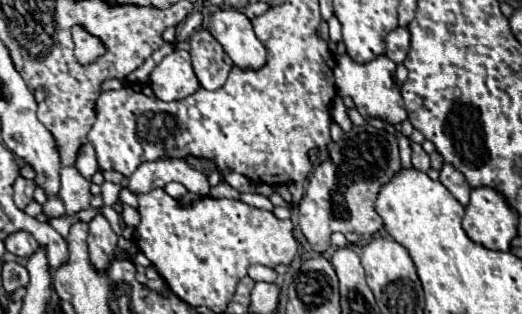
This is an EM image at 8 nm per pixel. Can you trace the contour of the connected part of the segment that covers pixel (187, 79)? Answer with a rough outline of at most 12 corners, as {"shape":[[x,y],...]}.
{"shape":[[175,49],[149,75],[157,99],[199,89],[189,51]]}

